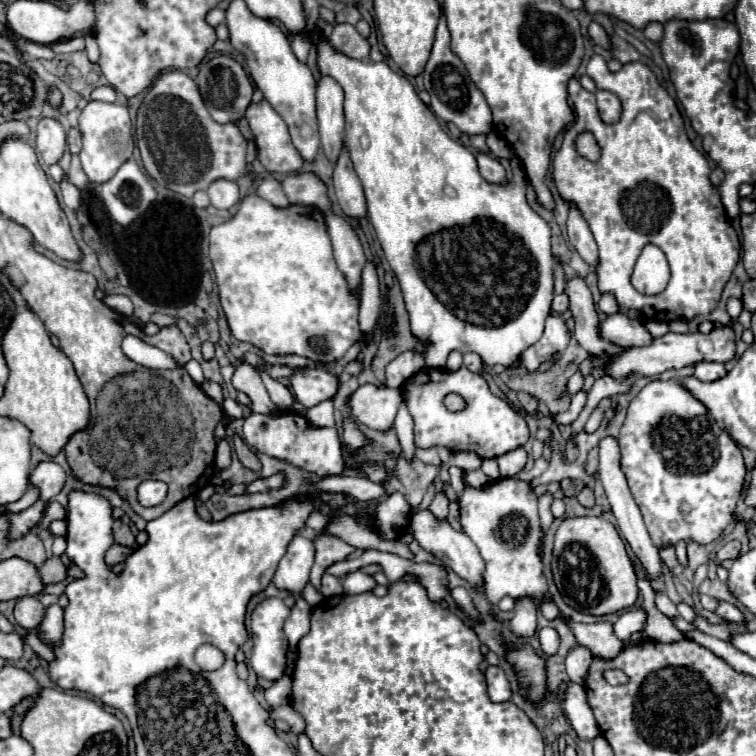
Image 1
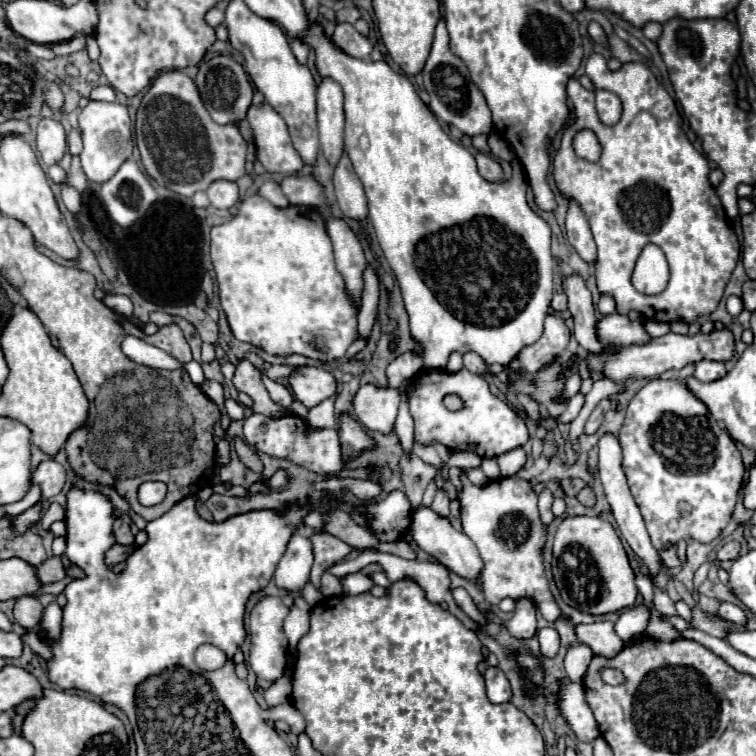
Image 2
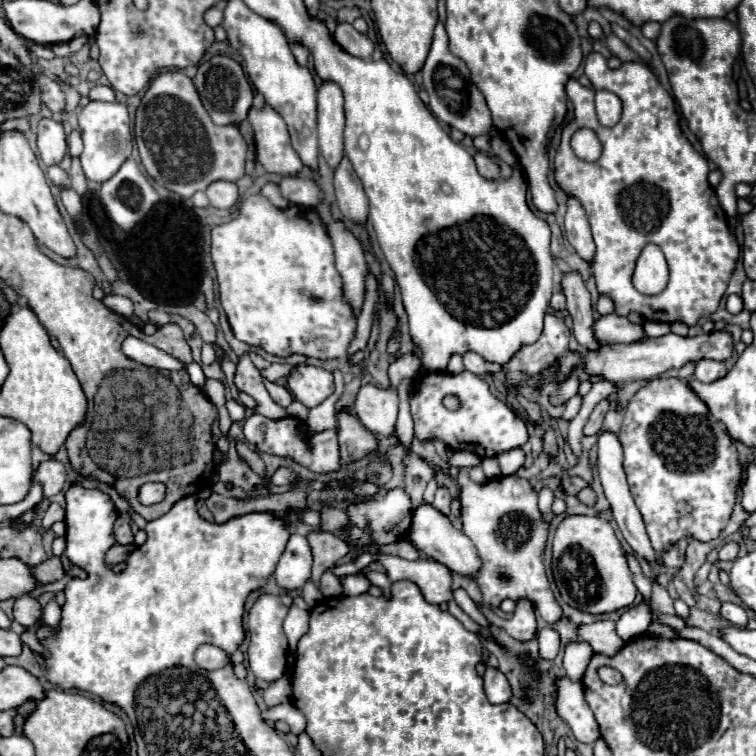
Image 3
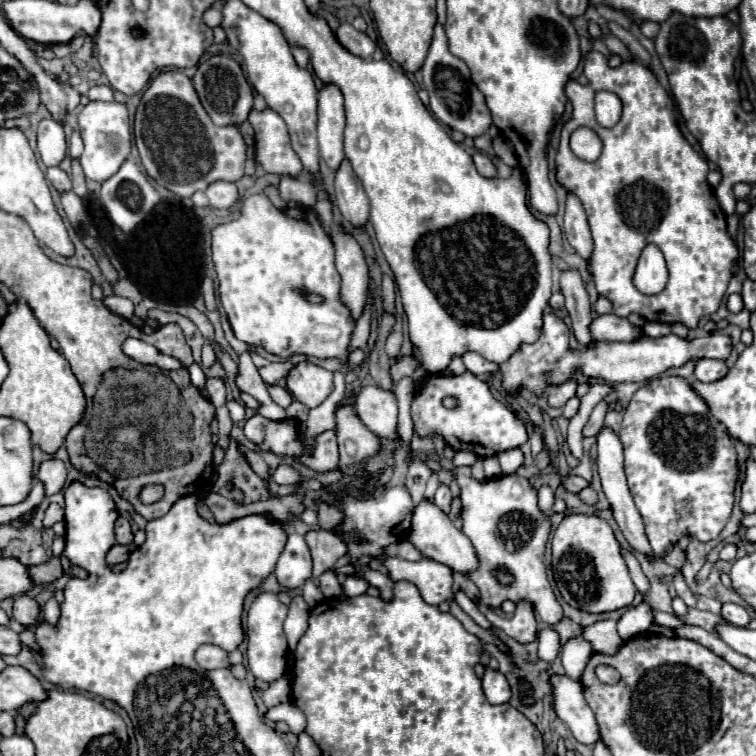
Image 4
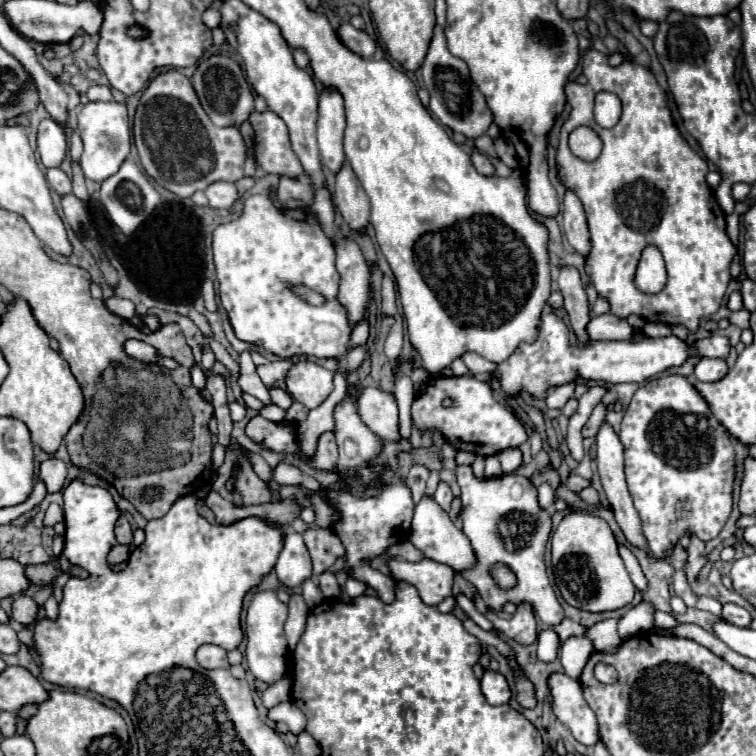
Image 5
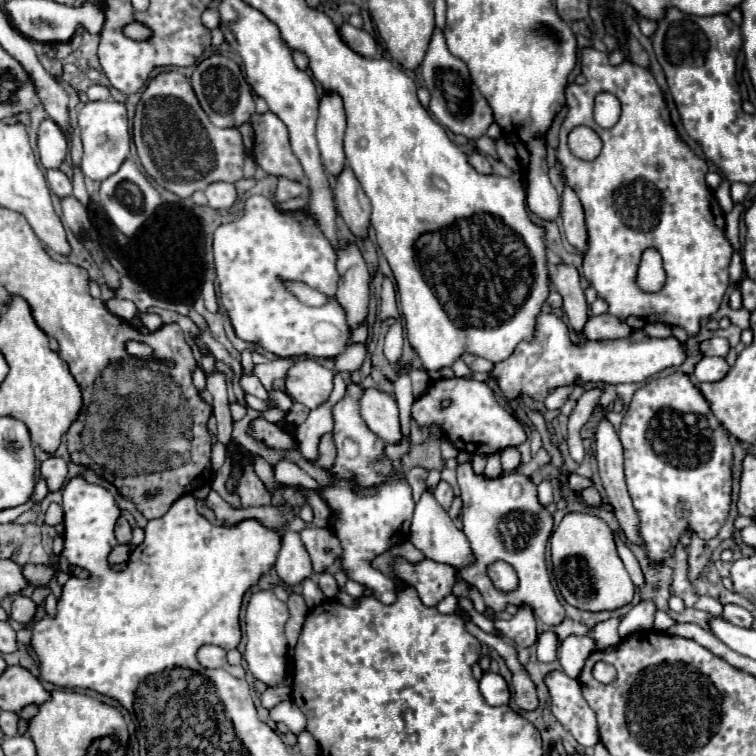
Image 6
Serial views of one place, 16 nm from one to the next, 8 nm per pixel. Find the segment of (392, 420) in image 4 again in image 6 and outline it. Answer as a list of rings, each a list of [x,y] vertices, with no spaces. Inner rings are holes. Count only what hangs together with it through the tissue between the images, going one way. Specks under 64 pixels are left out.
[[[364,388],[360,396],[360,416],[366,426],[380,436],[384,442],[400,442],[400,422],[398,422],[398,406],[396,398],[378,390]]]

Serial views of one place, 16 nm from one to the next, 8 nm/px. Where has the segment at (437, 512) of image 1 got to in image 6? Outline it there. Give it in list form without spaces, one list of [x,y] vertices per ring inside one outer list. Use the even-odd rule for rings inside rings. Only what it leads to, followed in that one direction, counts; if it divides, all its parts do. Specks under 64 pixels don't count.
[[[440,480],[438,488],[436,488],[436,492],[434,492],[434,498],[436,498],[436,502],[438,502],[444,510],[448,510],[448,508],[450,508],[450,502],[452,502],[452,498],[454,498],[452,488],[450,488],[446,482]]]

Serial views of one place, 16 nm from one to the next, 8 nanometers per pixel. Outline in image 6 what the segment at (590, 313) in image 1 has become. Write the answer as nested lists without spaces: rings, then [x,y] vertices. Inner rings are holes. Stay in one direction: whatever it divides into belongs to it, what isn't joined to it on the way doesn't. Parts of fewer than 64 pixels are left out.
[[[556,266],[556,274],[554,274],[554,284],[558,288],[558,292],[564,298],[564,310],[570,318],[570,326],[574,328],[574,332],[578,334],[580,342],[586,342],[584,336],[584,326],[590,318],[590,306],[586,302],[586,294],[584,288],[580,284],[580,274],[574,266]]]

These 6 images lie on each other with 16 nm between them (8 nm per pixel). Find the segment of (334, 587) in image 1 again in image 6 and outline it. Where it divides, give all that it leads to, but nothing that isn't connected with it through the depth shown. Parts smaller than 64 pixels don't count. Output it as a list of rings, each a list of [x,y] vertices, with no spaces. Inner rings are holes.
[[[322,572],[322,574],[318,576],[318,584],[320,584],[320,590],[324,592],[326,598],[334,598],[334,596],[338,596],[338,592],[340,592],[340,588],[338,588],[338,584],[336,584],[336,578],[334,578],[334,574],[330,574],[330,572]]]

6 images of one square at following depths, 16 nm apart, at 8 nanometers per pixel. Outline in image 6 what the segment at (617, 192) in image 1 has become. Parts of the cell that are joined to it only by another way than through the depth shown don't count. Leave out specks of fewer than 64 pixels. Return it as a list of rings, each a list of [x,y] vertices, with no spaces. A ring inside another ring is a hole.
[[[586,48],[580,52],[582,74],[586,76],[586,84],[568,84],[566,86],[566,106],[568,118],[560,128],[560,146],[558,146],[558,162],[562,166],[564,184],[570,186],[580,198],[586,212],[586,226],[590,234],[590,248],[584,256],[584,274],[590,284],[596,288],[598,296],[610,304],[608,314],[626,320],[628,316],[640,316],[650,322],[662,322],[668,326],[682,326],[688,334],[696,334],[700,328],[700,320],[712,316],[726,294],[730,284],[728,266],[734,254],[734,248],[726,236],[724,212],[718,206],[712,190],[706,184],[708,166],[706,160],[694,154],[690,146],[676,132],[670,110],[666,104],[666,96],[662,88],[656,84],[650,70],[626,60],[620,66],[610,66],[608,56]],[[598,92],[612,92],[622,102],[622,116],[618,124],[610,130],[600,128],[594,122],[594,96]],[[576,126],[590,126],[604,142],[600,156],[592,162],[576,158],[568,148],[568,134]],[[654,246],[662,254],[666,268],[666,284],[656,294],[646,294],[636,286],[636,270],[640,264],[640,256],[644,248]]]

